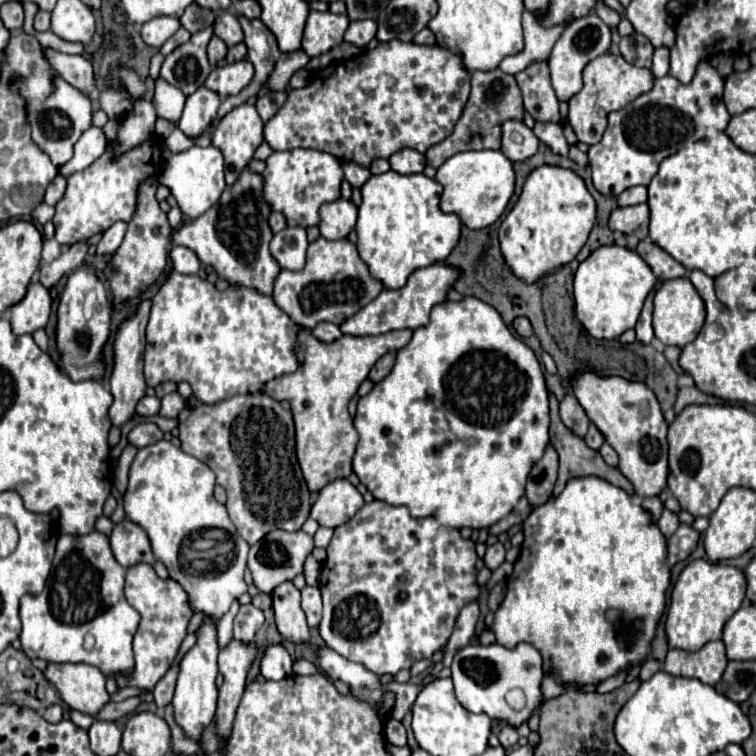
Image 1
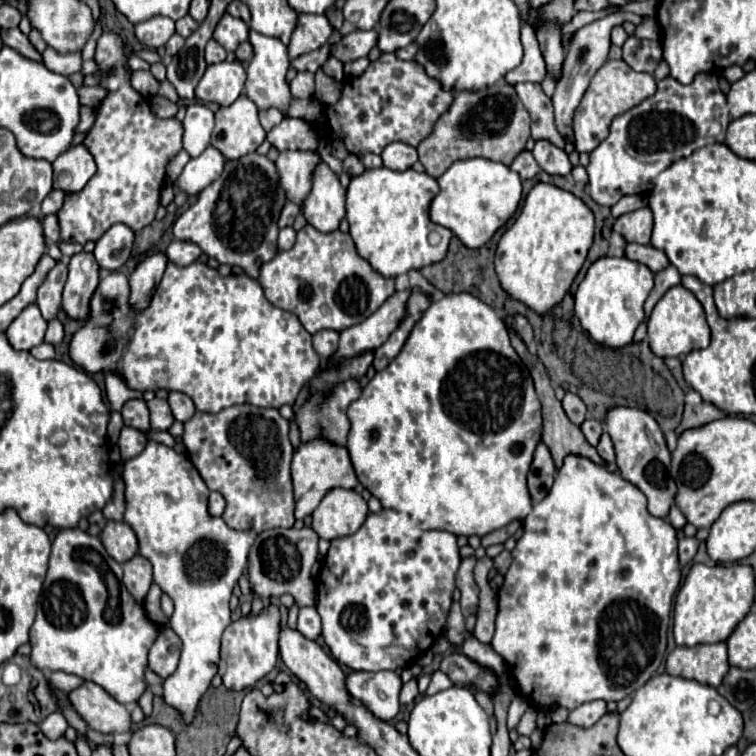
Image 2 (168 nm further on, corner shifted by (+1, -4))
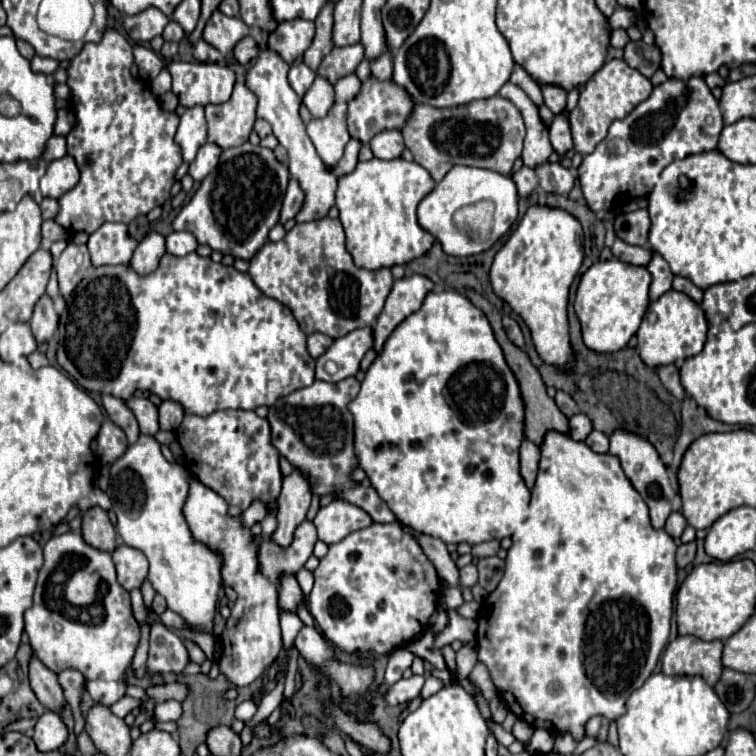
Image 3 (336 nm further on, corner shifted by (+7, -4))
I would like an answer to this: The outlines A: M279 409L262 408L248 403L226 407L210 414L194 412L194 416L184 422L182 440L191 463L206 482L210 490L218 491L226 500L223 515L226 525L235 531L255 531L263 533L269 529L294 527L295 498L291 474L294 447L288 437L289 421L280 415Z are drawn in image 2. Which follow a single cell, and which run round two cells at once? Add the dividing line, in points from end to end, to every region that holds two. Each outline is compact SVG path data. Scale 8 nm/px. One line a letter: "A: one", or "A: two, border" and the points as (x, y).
A: one

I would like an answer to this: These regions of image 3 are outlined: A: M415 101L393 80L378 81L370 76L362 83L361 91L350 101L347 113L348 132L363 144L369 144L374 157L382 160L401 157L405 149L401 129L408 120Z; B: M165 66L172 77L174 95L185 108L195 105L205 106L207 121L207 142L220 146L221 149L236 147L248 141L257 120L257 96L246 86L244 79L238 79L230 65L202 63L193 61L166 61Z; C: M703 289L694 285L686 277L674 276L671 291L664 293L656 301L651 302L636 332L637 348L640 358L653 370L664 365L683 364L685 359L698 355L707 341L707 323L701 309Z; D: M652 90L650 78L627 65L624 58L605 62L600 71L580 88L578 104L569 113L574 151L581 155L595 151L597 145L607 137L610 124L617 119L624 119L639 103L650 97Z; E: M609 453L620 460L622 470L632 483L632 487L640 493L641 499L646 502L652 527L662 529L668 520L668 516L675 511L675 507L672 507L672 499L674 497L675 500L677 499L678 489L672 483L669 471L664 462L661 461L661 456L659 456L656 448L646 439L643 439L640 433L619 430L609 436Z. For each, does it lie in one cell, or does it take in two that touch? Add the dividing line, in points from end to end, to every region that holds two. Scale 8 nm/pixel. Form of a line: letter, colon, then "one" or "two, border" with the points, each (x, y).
A: two, border (400, 130), (392, 127), (380, 130), (369, 143)
B: two, border (237, 78), (233, 84), (230, 96), (224, 102), (208, 103), (205, 106)
C: two, border (671, 290), (684, 292), (700, 304)
D: one
E: one

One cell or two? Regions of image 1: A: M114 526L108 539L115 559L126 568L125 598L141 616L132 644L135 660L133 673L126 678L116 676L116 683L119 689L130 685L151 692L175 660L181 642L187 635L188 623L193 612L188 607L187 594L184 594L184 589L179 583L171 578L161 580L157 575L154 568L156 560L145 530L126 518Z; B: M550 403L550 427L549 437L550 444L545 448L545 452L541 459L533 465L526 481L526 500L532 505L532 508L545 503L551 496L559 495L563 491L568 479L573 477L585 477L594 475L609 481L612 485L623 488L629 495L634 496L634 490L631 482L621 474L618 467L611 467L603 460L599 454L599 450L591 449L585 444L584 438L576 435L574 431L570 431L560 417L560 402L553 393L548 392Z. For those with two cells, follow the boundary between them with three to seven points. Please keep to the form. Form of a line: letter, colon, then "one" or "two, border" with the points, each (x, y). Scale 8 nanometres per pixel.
A: two, border (153, 566), (146, 562), (137, 562), (126, 568)
B: two, border (550, 443), (557, 456), (557, 478), (553, 485), (552, 495)

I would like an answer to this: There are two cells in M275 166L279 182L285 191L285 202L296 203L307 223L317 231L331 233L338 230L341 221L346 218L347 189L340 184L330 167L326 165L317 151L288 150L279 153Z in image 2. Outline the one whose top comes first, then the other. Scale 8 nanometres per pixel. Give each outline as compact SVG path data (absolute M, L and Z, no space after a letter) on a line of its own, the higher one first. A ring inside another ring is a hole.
M288 150L279 153L275 166L279 182L285 191L285 202L296 203L304 208L315 167L324 162L317 151Z
M325 162L318 164L314 170L310 196L307 196L301 213L317 231L336 231L346 218L346 193L347 189L340 184L339 176Z

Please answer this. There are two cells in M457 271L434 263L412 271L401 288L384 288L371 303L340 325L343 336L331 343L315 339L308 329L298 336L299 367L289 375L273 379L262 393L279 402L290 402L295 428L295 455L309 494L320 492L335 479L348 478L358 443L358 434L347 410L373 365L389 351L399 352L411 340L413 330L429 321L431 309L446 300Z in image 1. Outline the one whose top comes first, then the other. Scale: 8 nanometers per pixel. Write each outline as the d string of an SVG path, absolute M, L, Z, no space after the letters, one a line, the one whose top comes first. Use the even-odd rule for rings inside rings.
M434 263L412 271L401 288L384 288L371 303L340 325L344 335L377 336L398 329L418 329L429 321L431 309L446 300L447 292L452 289L452 282L457 278L457 271L448 265Z
M308 329L298 336L299 367L289 375L273 379L262 393L279 402L290 402L295 428L295 455L309 494L320 492L335 479L348 478L358 443L358 434L347 410L373 365L389 351L399 352L411 340L413 330L398 329L377 336L344 335L331 343L315 339Z

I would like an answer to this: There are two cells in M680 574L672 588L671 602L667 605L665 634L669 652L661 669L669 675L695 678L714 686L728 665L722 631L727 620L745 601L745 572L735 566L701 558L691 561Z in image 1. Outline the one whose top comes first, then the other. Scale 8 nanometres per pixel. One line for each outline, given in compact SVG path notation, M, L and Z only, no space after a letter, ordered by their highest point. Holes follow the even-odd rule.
M703 558L691 561L680 574L672 588L671 602L667 605L666 639L670 649L699 651L703 645L710 641L722 640L725 623L742 607L742 603L745 601L747 580L743 569L722 564L722 562L710 562Z
M722 640L710 641L694 652L668 650L662 671L678 677L699 679L707 685L716 685L728 665L726 647Z

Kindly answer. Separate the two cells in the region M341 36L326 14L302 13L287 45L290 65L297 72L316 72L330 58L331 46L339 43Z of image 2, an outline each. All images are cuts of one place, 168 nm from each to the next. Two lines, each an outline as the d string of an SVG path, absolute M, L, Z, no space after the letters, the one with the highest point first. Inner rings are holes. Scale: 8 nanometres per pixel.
M299 14L298 26L294 28L287 45L289 57L294 59L299 55L317 51L328 43L334 30L335 27L328 21L326 14Z
M334 30L334 33L330 36L330 40L326 45L319 47L317 51L311 51L310 53L299 55L298 58L291 59L290 65L297 72L316 72L316 70L322 68L324 63L330 58L331 46L339 43L340 40L339 30Z

